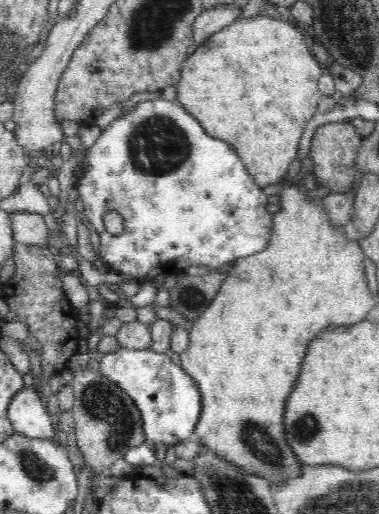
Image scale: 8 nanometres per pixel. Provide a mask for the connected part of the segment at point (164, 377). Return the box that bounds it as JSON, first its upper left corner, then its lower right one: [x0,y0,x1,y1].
[98,347,202,468]

